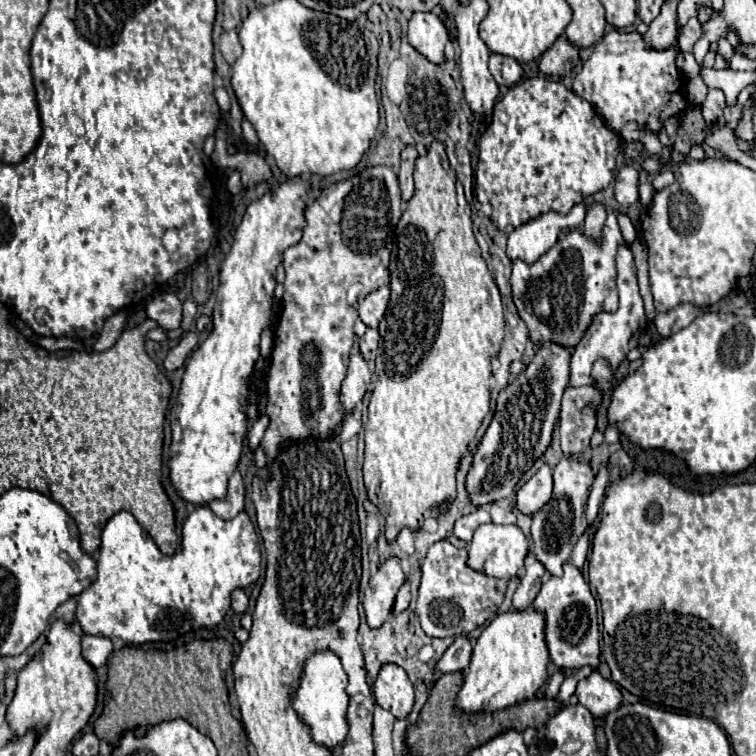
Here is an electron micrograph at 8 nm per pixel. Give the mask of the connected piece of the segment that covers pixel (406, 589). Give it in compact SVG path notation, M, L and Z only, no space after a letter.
M406 581L406 583L402 585L402 589L398 591L398 597L396 597L396 605L394 605L394 613L402 613L402 611L406 611L406 609L408 609L408 605L410 605L410 600L410 583Z

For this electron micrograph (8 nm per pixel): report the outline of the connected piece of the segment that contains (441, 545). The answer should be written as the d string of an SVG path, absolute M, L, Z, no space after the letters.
M438 541L430 547L422 563L422 581L418 595L418 617L426 635L430 637L460 637L484 625L504 601L508 587L506 579L488 577L468 567L468 551L454 547L450 541Z

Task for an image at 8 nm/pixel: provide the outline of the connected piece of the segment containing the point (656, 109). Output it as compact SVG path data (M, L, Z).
M610 31L606 33L592 49L592 55L588 61L584 61L582 71L576 75L572 91L580 97L588 99L594 109L600 113L600 117L618 133L622 125L628 121L638 121L644 129L650 129L652 133L658 133L664 119L668 117L680 117L684 109L688 107L686 99L686 79L680 73L680 69L674 63L674 51L650 51L644 47L642 35L638 33L624 33L624 31Z

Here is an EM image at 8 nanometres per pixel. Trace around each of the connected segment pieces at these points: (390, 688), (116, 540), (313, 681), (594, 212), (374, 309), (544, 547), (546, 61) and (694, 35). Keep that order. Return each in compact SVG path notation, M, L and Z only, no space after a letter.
M384 665L374 683L374 699L396 719L406 719L414 707L414 687L406 671L398 665Z
M202 505L188 515L182 529L182 549L176 555L162 555L146 529L128 511L116 513L102 531L98 555L98 577L78 597L76 619L88 635L122 639L128 645L146 645L158 641L176 641L194 629L214 629L230 611L230 593L238 587L248 587L260 577L260 543L254 525L246 513L234 519L220 519Z
M330 649L316 651L304 661L300 681L298 681L298 687L292 697L292 709L298 713L302 723L310 729L312 741L322 747L336 749L338 745L342 745L348 739L346 685L348 685L348 675L342 669L340 657L334 651L330 651Z
M590 203L588 211L586 211L586 219L584 219L584 233L598 239L604 221L606 221L604 205L602 203Z
M384 285L384 287L368 293L364 297L364 301L358 303L358 313L360 313L360 319L366 323L366 327L374 327L374 329L378 327L380 319L384 317L388 299L390 299L390 287Z
M560 459L558 465L554 467L554 493L550 501L536 511L534 521L532 521L532 541L534 541L534 553L538 561L552 573L560 575L562 565L570 559L570 553L580 539L580 535L586 531L588 521L586 521L586 501L590 487L594 483L594 471L590 463L580 461L580 459Z
M560 35L554 41L554 45L542 55L540 71L546 73L546 75L560 75L560 77L564 77L580 61L578 53L580 53L580 49L574 43L570 43L564 35Z
M690 17L688 23L686 23L686 27L682 29L682 33L680 33L680 37L678 37L680 49L682 49L682 51L692 51L694 43L700 39L700 35L702 35L702 25L700 25L700 21L698 21L696 17Z

